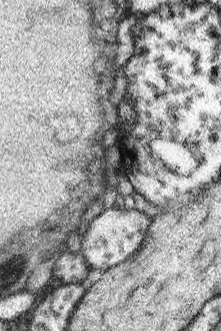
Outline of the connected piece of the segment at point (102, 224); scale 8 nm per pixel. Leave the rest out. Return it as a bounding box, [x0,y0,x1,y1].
[82,207,153,272]

